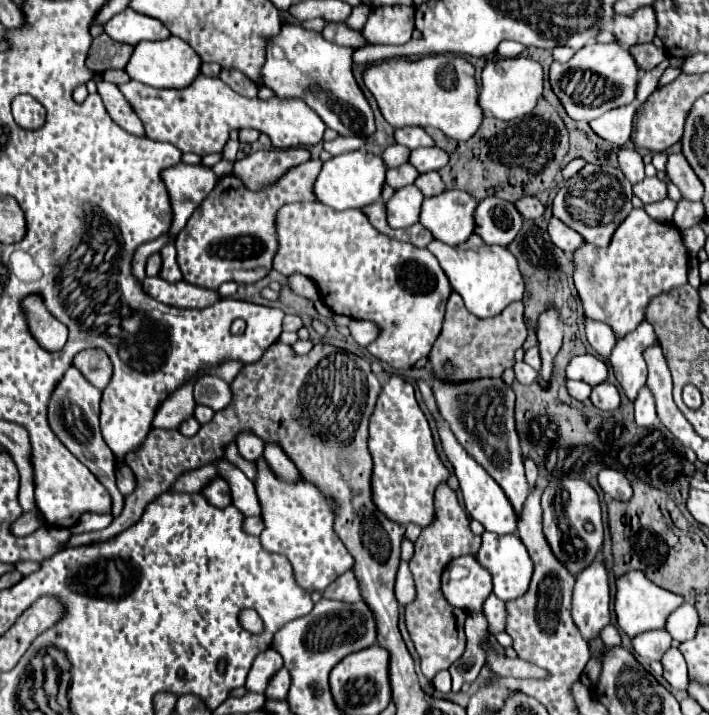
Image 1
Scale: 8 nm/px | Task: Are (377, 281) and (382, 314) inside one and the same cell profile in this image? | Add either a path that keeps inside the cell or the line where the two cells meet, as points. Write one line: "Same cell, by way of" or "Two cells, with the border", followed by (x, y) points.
Same cell, by way of (376, 298)

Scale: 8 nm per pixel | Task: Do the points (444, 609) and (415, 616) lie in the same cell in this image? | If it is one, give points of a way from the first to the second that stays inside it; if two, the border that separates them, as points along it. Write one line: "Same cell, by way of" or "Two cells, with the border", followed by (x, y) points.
Same cell, by way of (435, 625)

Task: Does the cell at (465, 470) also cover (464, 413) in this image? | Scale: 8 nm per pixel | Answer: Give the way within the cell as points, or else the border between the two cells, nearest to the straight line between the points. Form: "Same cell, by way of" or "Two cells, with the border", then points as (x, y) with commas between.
Two cells, with the border (438, 408), (439, 416), (450, 426), (460, 445), (478, 465), (481, 465), (486, 470), (486, 473), (492, 479)

